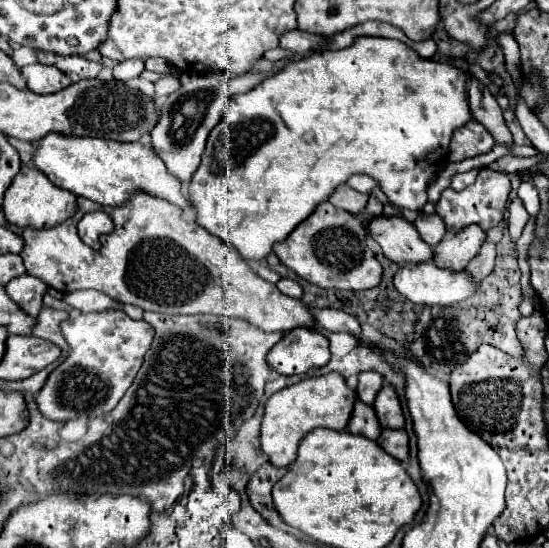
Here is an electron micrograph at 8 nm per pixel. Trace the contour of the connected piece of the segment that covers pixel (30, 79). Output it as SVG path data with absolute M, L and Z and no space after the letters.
M28 64L24 68L20 68L28 90L36 92L36 94L52 94L58 92L66 86L70 86L70 78L66 74L62 74L56 66L46 66L46 64Z

